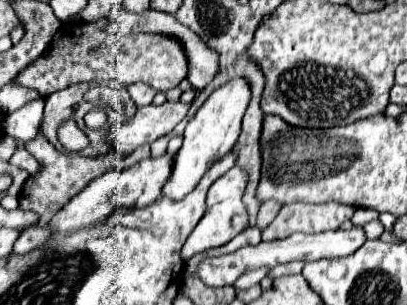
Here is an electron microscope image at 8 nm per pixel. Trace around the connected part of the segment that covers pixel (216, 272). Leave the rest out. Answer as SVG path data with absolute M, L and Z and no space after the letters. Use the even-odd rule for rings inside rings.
M353 226L351 230L333 230L333 232L319 232L319 234L293 234L283 240L273 240L273 242L261 242L259 246L245 246L233 254L225 256L207 256L203 262L197 264L197 276L213 288L221 286L231 286L235 280L249 268L261 268L269 266L275 268L277 264L285 264L291 260L319 260L319 258L339 258L339 256L349 256L355 250L359 250L365 242L365 230L361 226Z

